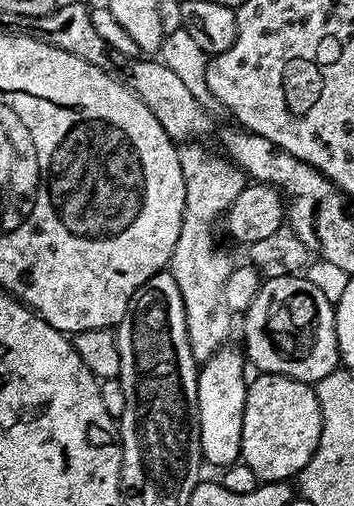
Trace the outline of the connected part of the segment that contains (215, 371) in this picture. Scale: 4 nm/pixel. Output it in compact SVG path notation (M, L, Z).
M223 346L198 369L198 425L202 458L207 465L215 464L218 470L239 463L242 455L242 419L248 387L248 364L239 349L237 352L230 347Z

